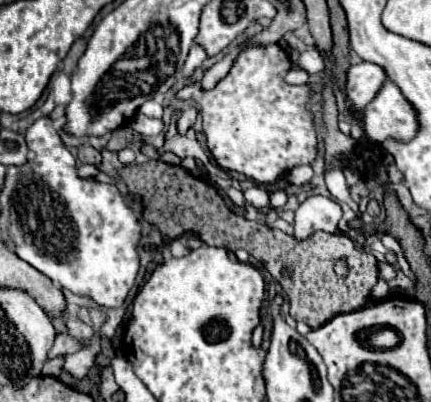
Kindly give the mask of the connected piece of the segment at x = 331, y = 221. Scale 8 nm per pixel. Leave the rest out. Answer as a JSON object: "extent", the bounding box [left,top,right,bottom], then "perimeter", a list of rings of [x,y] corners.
{"extent":[294,196,342,240],"perimeter":[[[308,196],[296,210],[294,238],[306,240],[316,230],[336,232],[340,218],[342,218],[342,208],[336,200],[328,196]]]}

